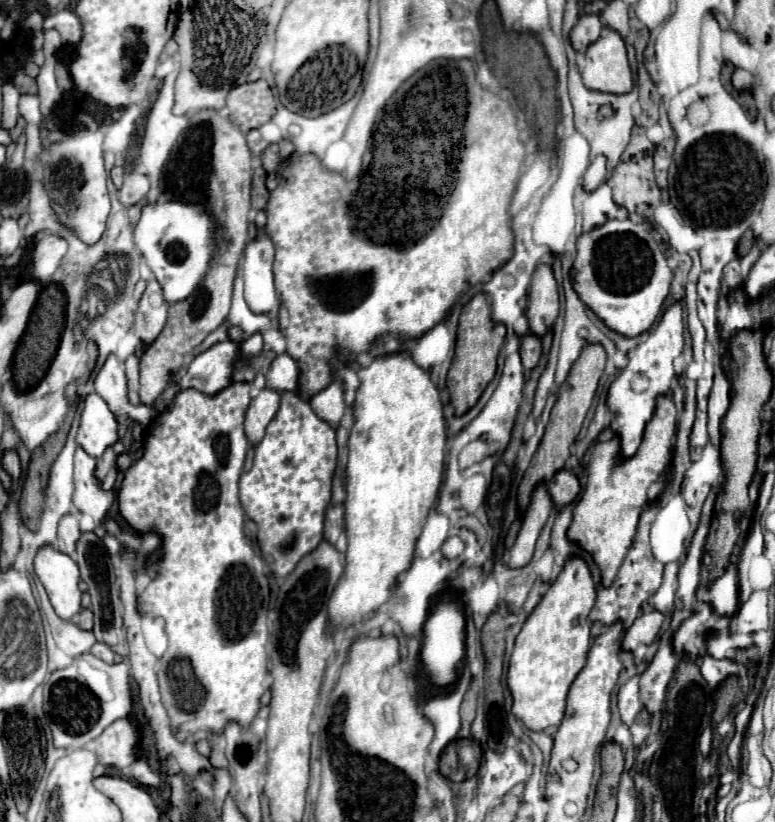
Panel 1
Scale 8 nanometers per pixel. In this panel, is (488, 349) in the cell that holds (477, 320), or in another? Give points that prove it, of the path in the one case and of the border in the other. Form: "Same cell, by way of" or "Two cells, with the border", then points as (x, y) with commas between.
Same cell, by way of (486, 335)

